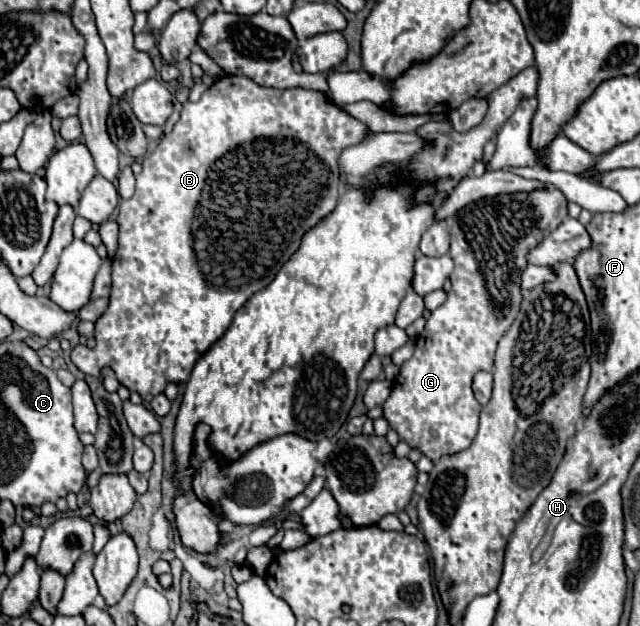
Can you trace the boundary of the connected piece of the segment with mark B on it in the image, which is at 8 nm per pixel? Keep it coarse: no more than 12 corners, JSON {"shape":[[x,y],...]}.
{"shape":[[225,76],[119,204],[97,346],[143,402],[341,196],[367,126]]}

